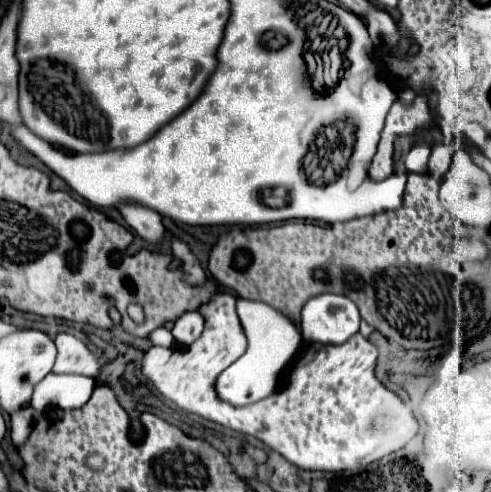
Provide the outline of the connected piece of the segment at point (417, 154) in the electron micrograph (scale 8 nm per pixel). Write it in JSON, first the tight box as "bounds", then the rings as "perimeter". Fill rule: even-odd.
{"bounds":[403,145,431,173],"perimeter":[[[415,145],[411,151],[403,157],[403,167],[407,173],[425,173],[431,149],[427,145]]]}

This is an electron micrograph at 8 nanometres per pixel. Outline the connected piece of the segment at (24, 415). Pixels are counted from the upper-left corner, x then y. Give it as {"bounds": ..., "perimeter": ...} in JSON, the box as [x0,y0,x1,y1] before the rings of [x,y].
{"bounds":[11,407,35,445],"perimeter":[[[23,407],[11,415],[11,439],[15,445],[23,445],[29,437],[35,414],[33,407]]]}

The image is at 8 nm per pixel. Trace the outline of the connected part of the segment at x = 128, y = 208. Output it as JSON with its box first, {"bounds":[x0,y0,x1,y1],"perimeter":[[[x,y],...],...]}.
{"bounds":[117,205,165,243],"perimeter":[[[121,205],[117,207],[125,221],[147,241],[147,243],[161,243],[165,239],[165,227],[161,223],[161,215],[141,207],[141,205]]]}

